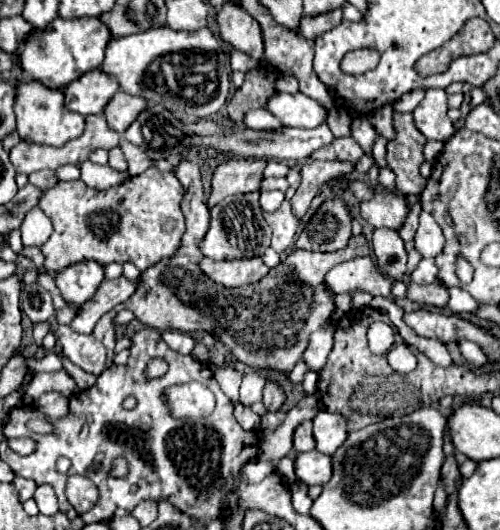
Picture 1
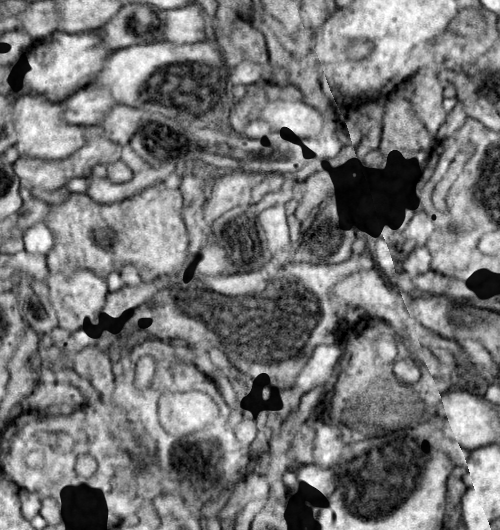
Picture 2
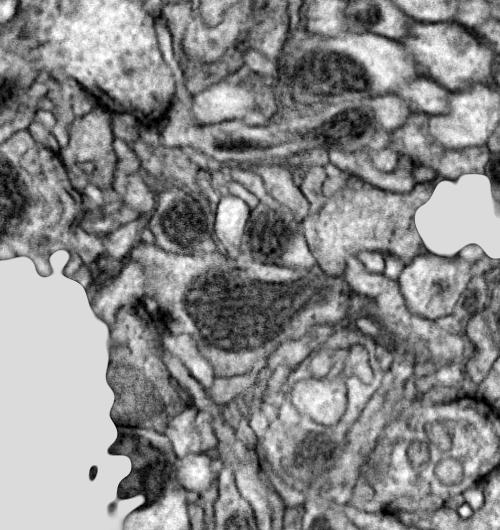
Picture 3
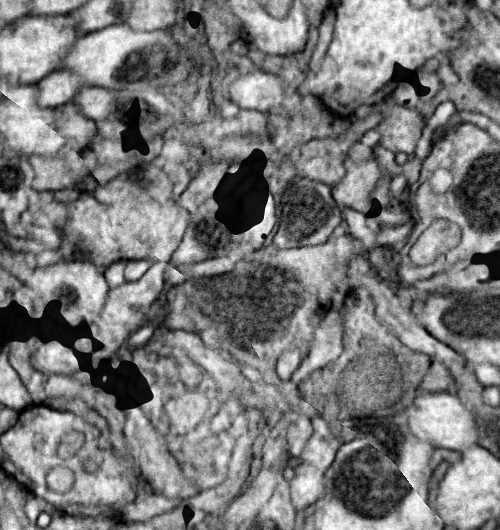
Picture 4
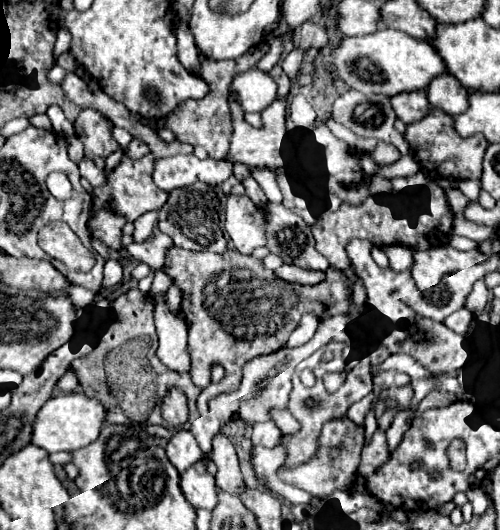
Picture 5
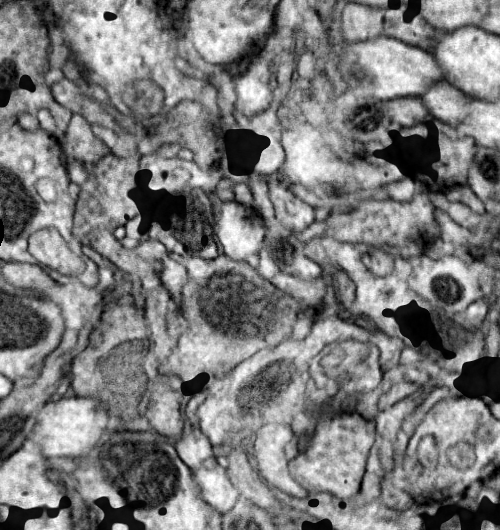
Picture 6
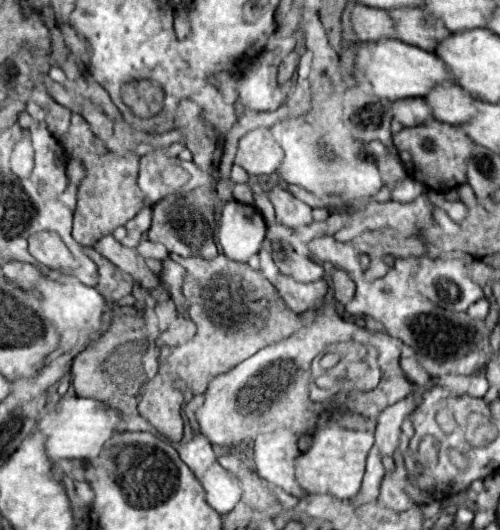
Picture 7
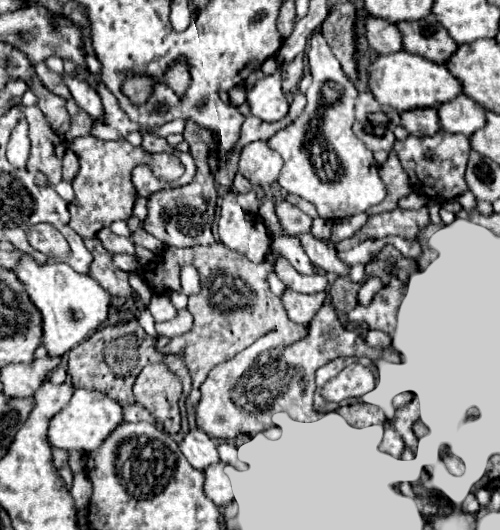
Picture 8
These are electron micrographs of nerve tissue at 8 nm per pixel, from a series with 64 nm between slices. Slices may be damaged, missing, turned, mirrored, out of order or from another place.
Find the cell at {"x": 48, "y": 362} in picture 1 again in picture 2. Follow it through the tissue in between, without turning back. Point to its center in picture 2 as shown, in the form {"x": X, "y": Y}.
{"x": 66, "y": 376}

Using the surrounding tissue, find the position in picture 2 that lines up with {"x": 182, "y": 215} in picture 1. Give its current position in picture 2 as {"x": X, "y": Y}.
{"x": 187, "y": 227}

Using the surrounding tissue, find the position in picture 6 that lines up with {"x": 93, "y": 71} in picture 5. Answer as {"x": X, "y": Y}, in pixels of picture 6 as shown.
{"x": 84, "y": 76}

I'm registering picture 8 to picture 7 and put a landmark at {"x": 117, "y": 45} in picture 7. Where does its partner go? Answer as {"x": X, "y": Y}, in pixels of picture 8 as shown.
{"x": 114, "y": 35}

